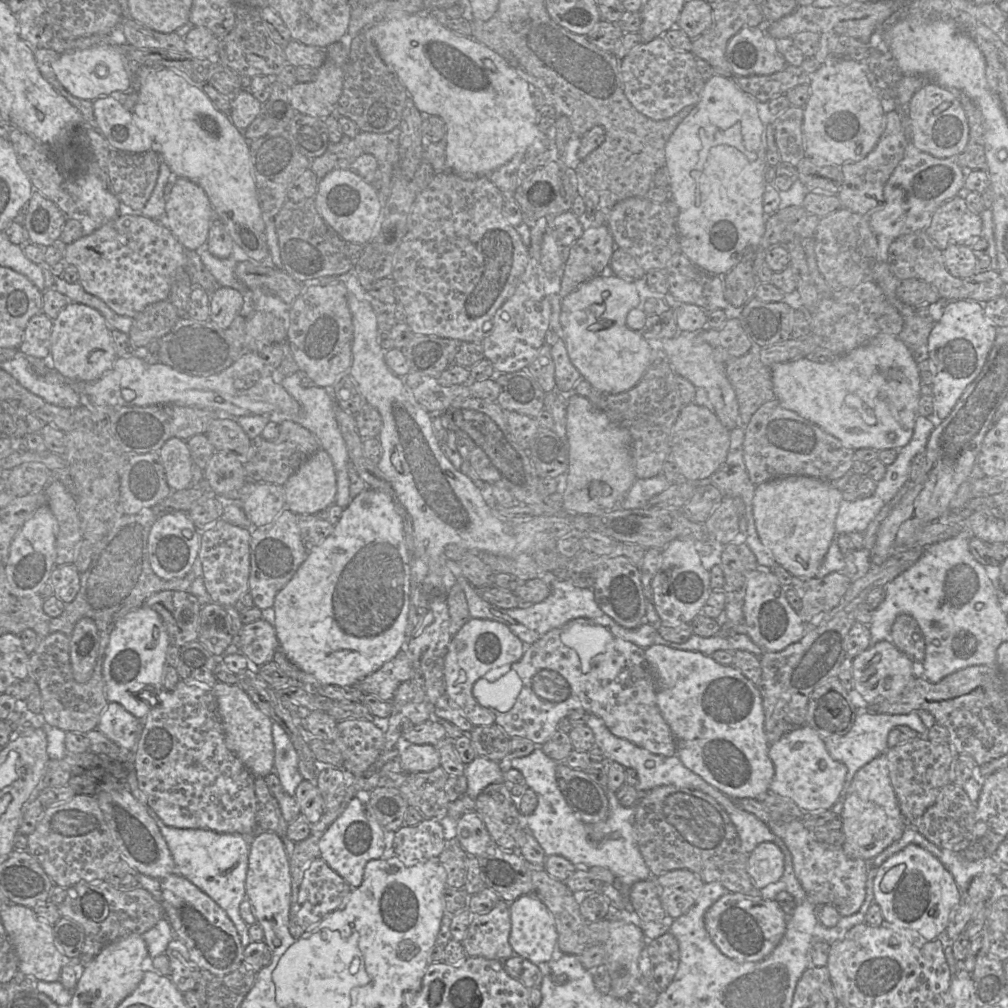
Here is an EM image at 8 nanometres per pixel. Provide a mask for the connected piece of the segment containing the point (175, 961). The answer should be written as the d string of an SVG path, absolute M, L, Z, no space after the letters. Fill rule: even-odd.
M174 938L169 942L165 954L172 969L170 978L178 990L182 993L195 990L202 969L192 960L186 946Z

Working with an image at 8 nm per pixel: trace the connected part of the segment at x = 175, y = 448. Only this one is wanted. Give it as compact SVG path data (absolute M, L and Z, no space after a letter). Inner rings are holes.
M176 437L170 438L158 453L170 488L173 491L189 488L193 461L186 441Z

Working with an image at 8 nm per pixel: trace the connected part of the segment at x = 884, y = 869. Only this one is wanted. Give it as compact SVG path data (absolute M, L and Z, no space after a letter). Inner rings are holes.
M916 844L907 845L878 867L873 893L886 924L915 930L928 941L945 932L951 914L963 899L952 874L933 854Z

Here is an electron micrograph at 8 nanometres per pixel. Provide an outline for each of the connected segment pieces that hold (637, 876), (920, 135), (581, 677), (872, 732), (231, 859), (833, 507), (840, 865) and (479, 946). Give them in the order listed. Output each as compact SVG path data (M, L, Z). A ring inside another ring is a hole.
M536 747L532 753L525 757L514 757L511 760L512 768L518 769L525 778L527 787L530 787L537 795L538 804L536 809L530 815L522 815L522 824L532 836L536 839L539 845L548 855L559 855L569 860L573 865L579 868L590 868L592 866L602 866L609 869L616 877L616 887L621 892L623 897L623 908L627 911L632 911L632 905L629 899L629 890L631 886L641 880L646 880L652 877L651 871L647 867L636 841L636 835L628 826L629 815L635 815L635 805L628 807L628 810L622 806L614 791L608 788L602 788L609 802L610 813L607 820L607 836L599 843L594 843L589 839L586 826L577 818L573 810L569 807L561 794L555 777L557 762L549 758L541 749Z
M928 82L911 98L909 104L912 143L920 151L937 158L956 158L969 140L967 117L960 101L945 87Z
M570 621L544 634L530 645L518 662L510 665L520 676L522 689L509 711L500 712L494 707L490 710L496 715L495 723L511 738L527 738L536 746L541 746L558 729L560 719L567 717L573 710L582 709L601 718L613 735L651 753L667 757L676 756L675 738L658 707L657 686L646 662L644 649L615 637L607 628L588 621Z
M857 711L855 722L848 733L840 737L823 738L830 756L847 767L844 787L849 787L855 773L864 765L884 754L888 749L889 732L896 726L908 726L917 731L922 737L926 736L929 729L922 722L917 712L904 715L891 715L869 711Z
M133 760L122 762L128 767L125 779L126 786L132 795L143 805L148 814L157 824L172 854L176 872L185 877L196 887L214 900L233 922L245 948L251 943L248 925L240 916L240 904L246 899L246 875L248 870L248 856L254 835L239 833L218 833L209 829L175 828L164 824L161 818L146 802L147 799L138 788Z
M790 475L756 485L752 511L757 533L777 564L792 576L816 577L818 567L835 533L835 519L842 493L829 481L806 475Z
M736 799L734 803L767 824L770 830L783 840L791 853L795 875L809 901L816 908L830 905L838 911L840 916L850 916L860 909L866 895L867 873L870 868L868 861L851 858L842 848L817 841L800 820L775 822L757 799Z
M500 899L489 913L472 915L466 937L461 942L467 956L504 961L514 955L513 949L509 943L511 931L509 904L510 903L503 899Z

